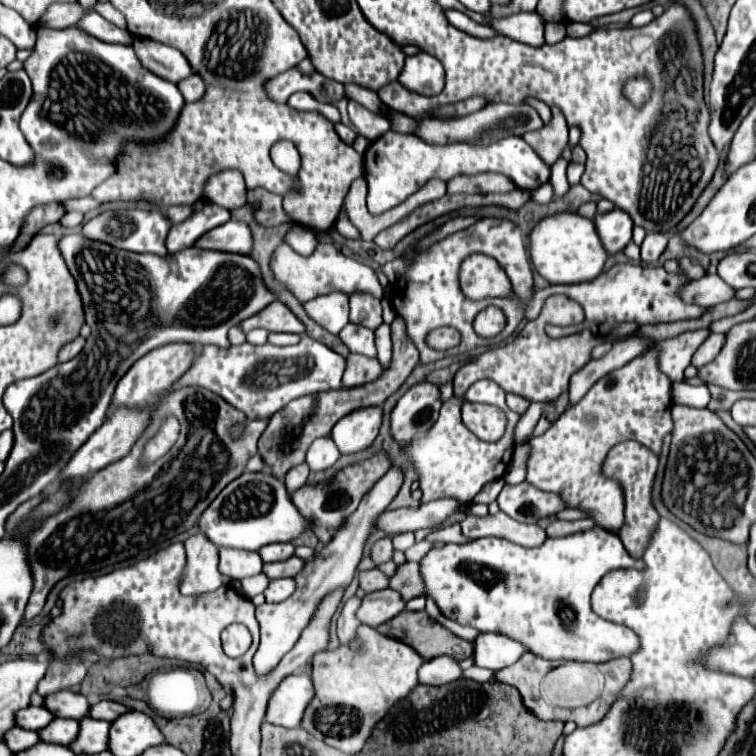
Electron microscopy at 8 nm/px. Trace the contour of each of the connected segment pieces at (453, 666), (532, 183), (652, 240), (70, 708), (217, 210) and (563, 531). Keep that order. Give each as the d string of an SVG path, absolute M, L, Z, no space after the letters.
M446 655L426 661L420 669L420 683L424 685L446 685L460 677L462 677L462 667L458 659L446 657Z
M388 131L370 143L364 153L364 179L368 183L368 211L380 215L406 197L424 187L430 179L450 181L458 175L478 175L478 173L500 173L514 181L522 191L534 191L550 179L550 165L522 139L504 137L490 145L472 145L464 141L454 141L448 145L428 145L416 135L404 135Z
M648 233L642 243L642 261L646 265L652 265L658 261L658 257L664 253L668 245L668 237L662 233Z
M60 691L52 697L46 697L46 709L52 711L56 717L68 717L82 721L90 713L90 703L84 695L74 691Z
M206 203L200 211L196 211L192 217L188 217L182 223L176 223L170 233L168 233L168 241L166 247L170 253L178 253L182 249L192 247L204 233L208 233L210 229L224 225L230 219L230 211L212 203Z
M582 519L582 521L552 521L546 529L548 537L560 537L560 535L570 535L570 533L576 533L576 531L584 531L584 529L590 529L594 527L594 521L592 519Z

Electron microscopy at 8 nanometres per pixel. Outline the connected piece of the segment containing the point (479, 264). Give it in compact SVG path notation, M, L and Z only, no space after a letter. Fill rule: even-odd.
M468 255L459 272L460 287L471 300L514 297L508 275L488 255Z

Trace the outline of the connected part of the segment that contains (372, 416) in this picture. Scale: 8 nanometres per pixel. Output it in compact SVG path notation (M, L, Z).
M382 407L358 409L356 413L348 413L344 421L338 421L330 437L336 443L340 455L354 455L368 449L374 443L380 423Z

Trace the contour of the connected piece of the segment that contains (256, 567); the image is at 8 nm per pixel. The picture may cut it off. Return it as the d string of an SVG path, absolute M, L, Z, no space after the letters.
M220 549L220 573L232 581L242 581L246 577L262 573L264 561L256 551L240 549Z

